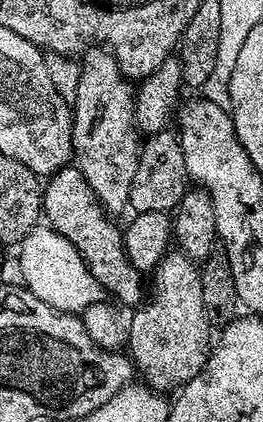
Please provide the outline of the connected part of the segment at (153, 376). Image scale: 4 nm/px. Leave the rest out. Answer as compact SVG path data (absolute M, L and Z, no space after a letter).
M180 250L166 252L153 269L151 279L153 284L151 280L147 299L127 320L127 352L140 379L153 391L169 394L191 382L208 362L211 325L207 314L203 314L203 286L198 265Z

